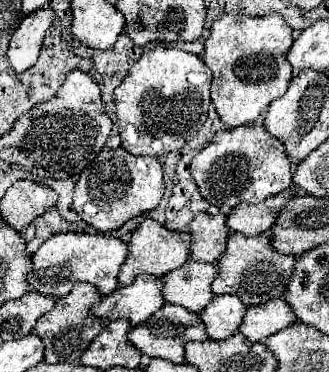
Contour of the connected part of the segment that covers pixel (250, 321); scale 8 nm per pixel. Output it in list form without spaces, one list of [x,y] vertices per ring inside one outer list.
[[[282,298],[251,307],[243,315],[243,323],[239,325],[239,333],[243,333],[249,341],[265,341],[273,333],[285,329],[287,325],[295,323],[295,315],[291,307]]]

